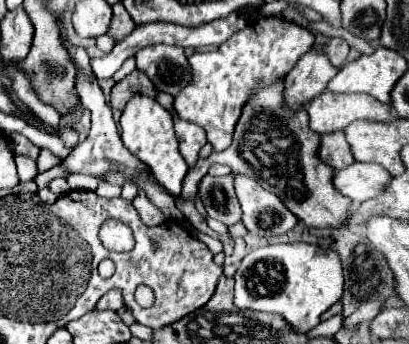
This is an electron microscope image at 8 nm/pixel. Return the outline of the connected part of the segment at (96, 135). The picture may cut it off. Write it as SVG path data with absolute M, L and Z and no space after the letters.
M77 73L77 95L81 97L83 109L89 109L89 111L91 111L91 131L89 131L89 137L87 137L81 145L77 145L77 147L71 151L71 155L63 161L63 165L57 165L57 167L53 167L53 169L49 169L49 171L39 173L39 175L35 177L37 187L43 189L43 187L47 187L47 183L49 183L51 179L55 179L55 177L67 177L67 173L101 175L101 173L107 173L107 171L119 171L119 173L125 173L127 177L131 177L131 179L135 179L135 181L137 181L143 173L151 175L151 171L147 169L147 165L143 165L137 157L133 157L133 155L125 149L125 145L123 145L123 141L121 141L121 137L119 137L119 133L117 133L117 127L115 127L115 123L113 123L111 109L109 109L105 97L103 97L103 91L101 91L99 83L97 83L97 81L85 81L85 79Z

